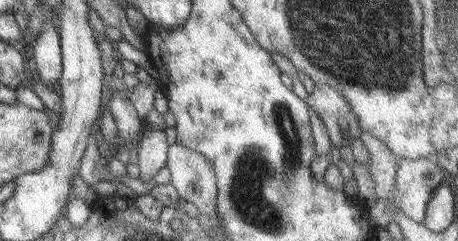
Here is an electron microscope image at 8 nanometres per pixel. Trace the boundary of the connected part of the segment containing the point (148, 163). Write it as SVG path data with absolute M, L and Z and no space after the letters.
M145 128L138 141L137 165L142 180L151 180L166 167L169 143L163 130Z

